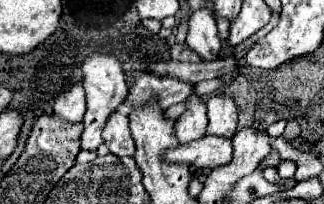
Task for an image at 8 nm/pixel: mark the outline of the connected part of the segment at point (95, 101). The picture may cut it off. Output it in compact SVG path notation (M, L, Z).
M91 54L91 56L87 56L81 70L85 74L83 86L85 86L85 92L87 92L87 112L85 112L85 118L83 118L85 130L83 130L83 136L81 136L81 148L83 150L97 150L103 144L101 132L103 132L107 118L127 98L129 88L127 88L121 64L111 54Z

